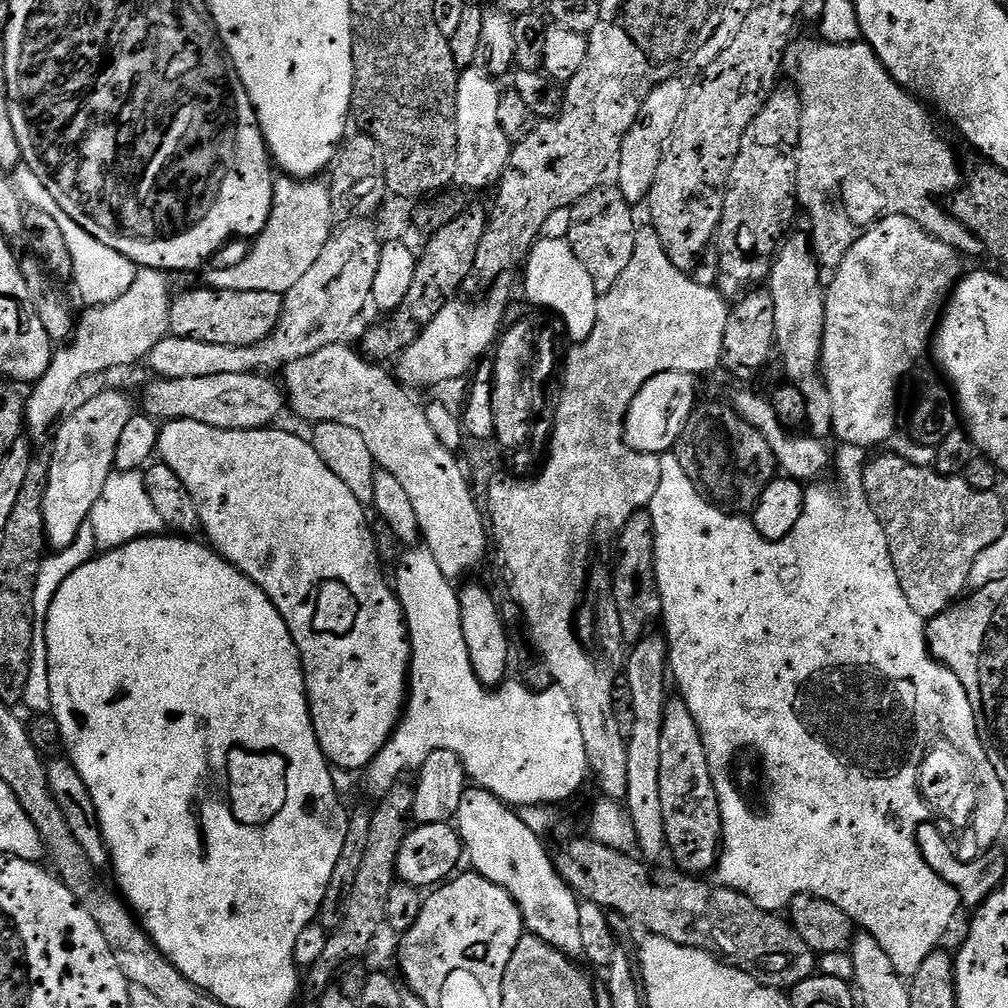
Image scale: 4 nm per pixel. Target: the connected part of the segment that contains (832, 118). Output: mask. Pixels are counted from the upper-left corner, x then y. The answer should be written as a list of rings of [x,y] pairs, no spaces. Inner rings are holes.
[[[819,39],[789,43],[786,53],[787,67],[796,71],[795,87],[800,93],[803,109],[800,122],[800,147],[796,150],[796,199],[799,207],[808,212],[813,226],[810,243],[813,256],[821,271],[831,274],[842,264],[854,238],[841,238],[836,227],[829,222],[828,194],[824,189],[840,184],[847,216],[858,228],[866,228],[881,219],[885,212],[908,216],[934,238],[946,242],[955,252],[965,257],[981,255],[984,247],[980,239],[958,218],[946,210],[936,199],[955,193],[962,175],[956,169],[956,152],[936,133],[936,124],[929,109],[911,92],[905,92],[868,44],[826,44]]]

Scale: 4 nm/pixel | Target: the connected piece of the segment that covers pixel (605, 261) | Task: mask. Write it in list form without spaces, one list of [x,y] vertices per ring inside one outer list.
[[[601,186],[590,190],[590,194],[571,205],[567,238],[578,262],[586,266],[586,274],[590,274],[590,278],[596,284],[596,291],[600,294],[610,291],[618,282],[622,270],[630,266],[630,258],[634,258],[634,242],[638,227],[638,221],[632,217],[633,205],[621,194],[619,187],[611,187]]]

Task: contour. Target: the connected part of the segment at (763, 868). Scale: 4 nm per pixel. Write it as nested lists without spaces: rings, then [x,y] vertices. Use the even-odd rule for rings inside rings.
[[[840,444],[837,449],[834,452],[834,472],[836,468],[836,476],[841,484],[840,492],[836,488],[827,488],[824,482],[813,483],[804,493],[804,509],[802,518],[798,518],[798,526],[794,526],[794,530],[790,530],[790,534],[781,540],[763,540],[747,515],[729,514],[723,508],[717,508],[694,485],[689,484],[686,470],[680,468],[680,463],[675,458],[663,461],[664,476],[658,482],[658,494],[654,494],[650,505],[662,625],[664,624],[663,631],[668,642],[670,676],[675,687],[676,684],[680,687],[679,695],[686,702],[690,714],[694,714],[694,722],[700,727],[720,803],[722,843],[720,858],[714,869],[715,883],[746,894],[751,902],[772,913],[779,913],[782,908],[787,909],[793,898],[801,894],[822,898],[827,904],[843,910],[863,931],[871,932],[874,938],[878,938],[882,950],[890,954],[890,962],[894,962],[897,972],[911,974],[918,970],[918,966],[922,966],[931,952],[937,951],[939,944],[936,943],[951,926],[956,911],[961,911],[962,908],[960,895],[954,886],[938,878],[938,874],[926,866],[916,845],[920,811],[914,774],[917,773],[921,753],[922,729],[940,728],[942,734],[951,735],[953,740],[963,745],[967,753],[971,753],[971,757],[980,761],[985,761],[985,750],[976,729],[970,698],[962,682],[958,682],[953,672],[935,660],[928,651],[926,622],[914,614],[914,610],[910,610],[910,602],[906,602],[906,594],[902,594],[902,586],[890,558],[886,534],[864,496],[865,449],[849,444]],[[747,748],[753,748],[760,755],[764,780],[768,783],[768,801],[764,804],[761,816],[748,805],[747,798],[736,789],[736,784],[728,773],[736,755]]]

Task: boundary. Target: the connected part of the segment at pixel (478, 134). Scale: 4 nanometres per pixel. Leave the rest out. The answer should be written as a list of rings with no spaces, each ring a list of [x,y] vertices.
[[[479,67],[463,69],[456,81],[456,163],[455,183],[464,188],[488,188],[499,181],[508,165],[510,141],[498,122],[498,102],[502,91],[493,77]]]

